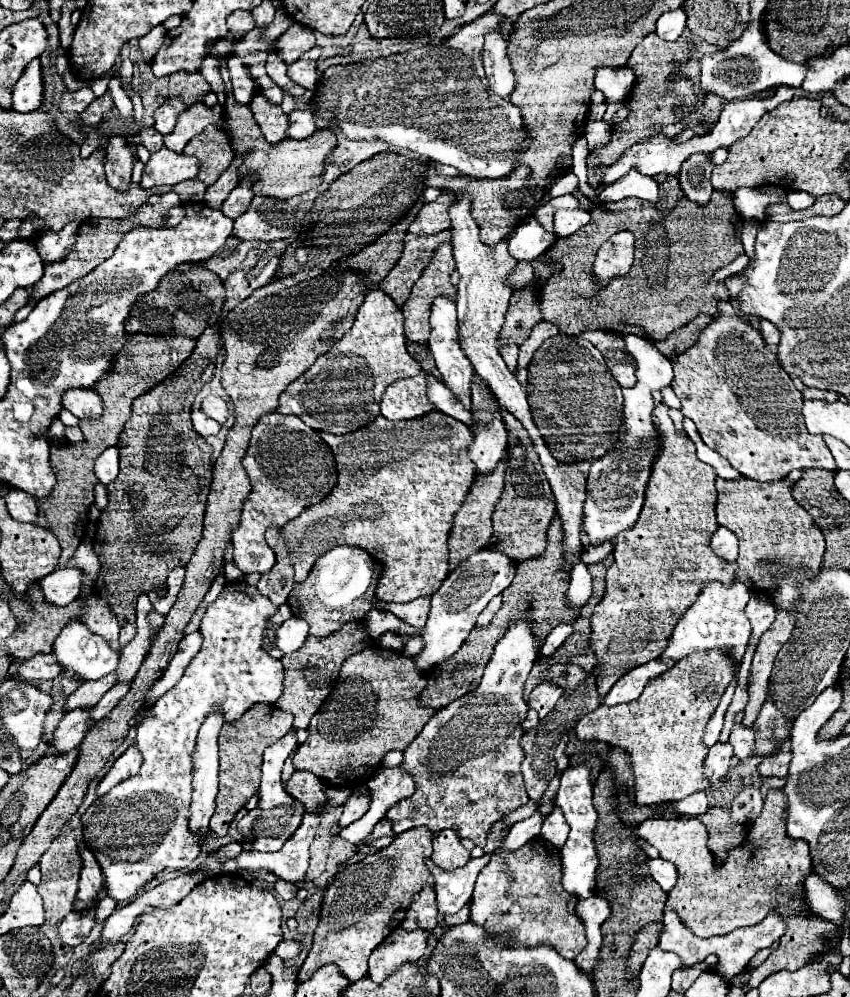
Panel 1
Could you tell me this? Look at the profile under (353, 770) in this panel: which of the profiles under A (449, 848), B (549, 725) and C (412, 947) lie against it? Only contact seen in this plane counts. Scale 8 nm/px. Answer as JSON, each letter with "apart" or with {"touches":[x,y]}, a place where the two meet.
{"A":"apart","B":"apart","C":"apart"}

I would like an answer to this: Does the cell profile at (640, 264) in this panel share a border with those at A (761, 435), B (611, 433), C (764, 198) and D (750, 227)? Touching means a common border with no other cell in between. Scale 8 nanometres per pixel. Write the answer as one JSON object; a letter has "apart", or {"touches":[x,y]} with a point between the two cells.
{"A":{"touches":[718,308]},"B":{"touches":[569,334]},"C":{"touches":[736,209]},"D":{"touches":[740,236]}}

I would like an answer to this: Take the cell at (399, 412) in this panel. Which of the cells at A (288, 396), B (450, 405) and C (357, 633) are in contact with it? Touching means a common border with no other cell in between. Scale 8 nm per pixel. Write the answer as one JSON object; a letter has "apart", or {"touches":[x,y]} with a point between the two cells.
{"A":{"touches":[392,383]},"B":{"touches":[428,396]},"C":"apart"}

